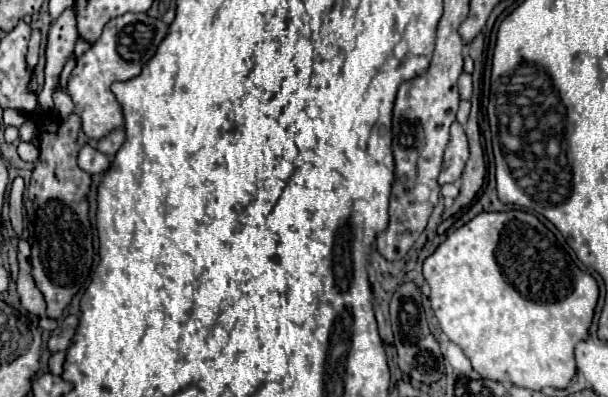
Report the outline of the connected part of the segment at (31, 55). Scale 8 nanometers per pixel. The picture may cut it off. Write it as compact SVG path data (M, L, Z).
M34 29L30 37L30 45L28 45L28 65L32 71L36 69L36 63L38 63L38 47L40 47L40 31Z

